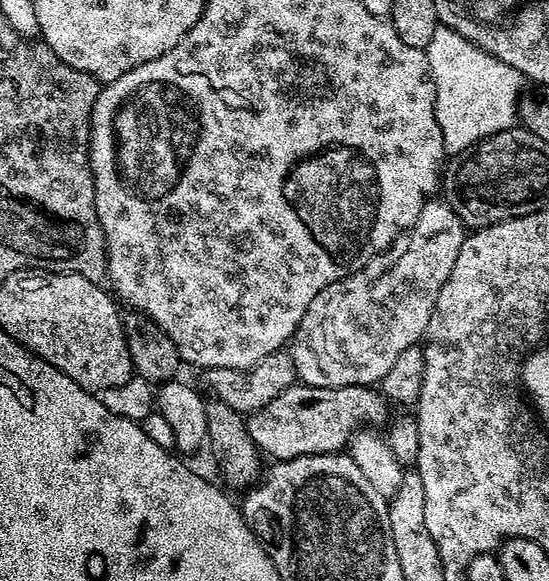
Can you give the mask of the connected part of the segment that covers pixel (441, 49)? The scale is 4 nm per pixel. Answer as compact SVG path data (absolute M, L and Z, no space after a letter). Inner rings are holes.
M437 31L426 50L428 69L436 91L436 117L442 130L445 153L459 154L479 140L513 127L525 91L526 77L506 62L494 58L462 34Z

